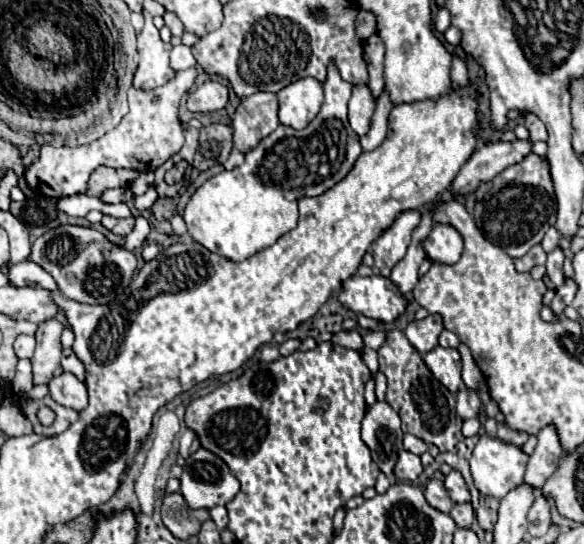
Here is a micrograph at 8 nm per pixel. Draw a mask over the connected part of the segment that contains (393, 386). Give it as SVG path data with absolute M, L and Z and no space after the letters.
M389 330L387 342L379 348L379 370L387 376L387 404L399 414L403 432L421 438L427 444L435 444L441 452L453 450L461 434L461 420L455 412L455 394L431 374L419 352L411 346L401 330Z

